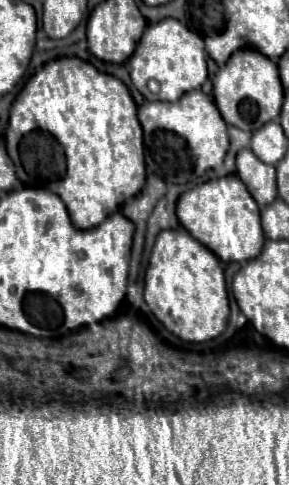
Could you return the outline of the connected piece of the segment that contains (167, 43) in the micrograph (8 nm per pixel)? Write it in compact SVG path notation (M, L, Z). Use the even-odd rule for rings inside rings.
M165 18L157 24L149 24L133 56L129 58L129 74L131 74L135 88L147 100L177 102L185 92L199 90L203 82L209 78L205 44L201 36L191 32L185 24L181 24L175 18Z

